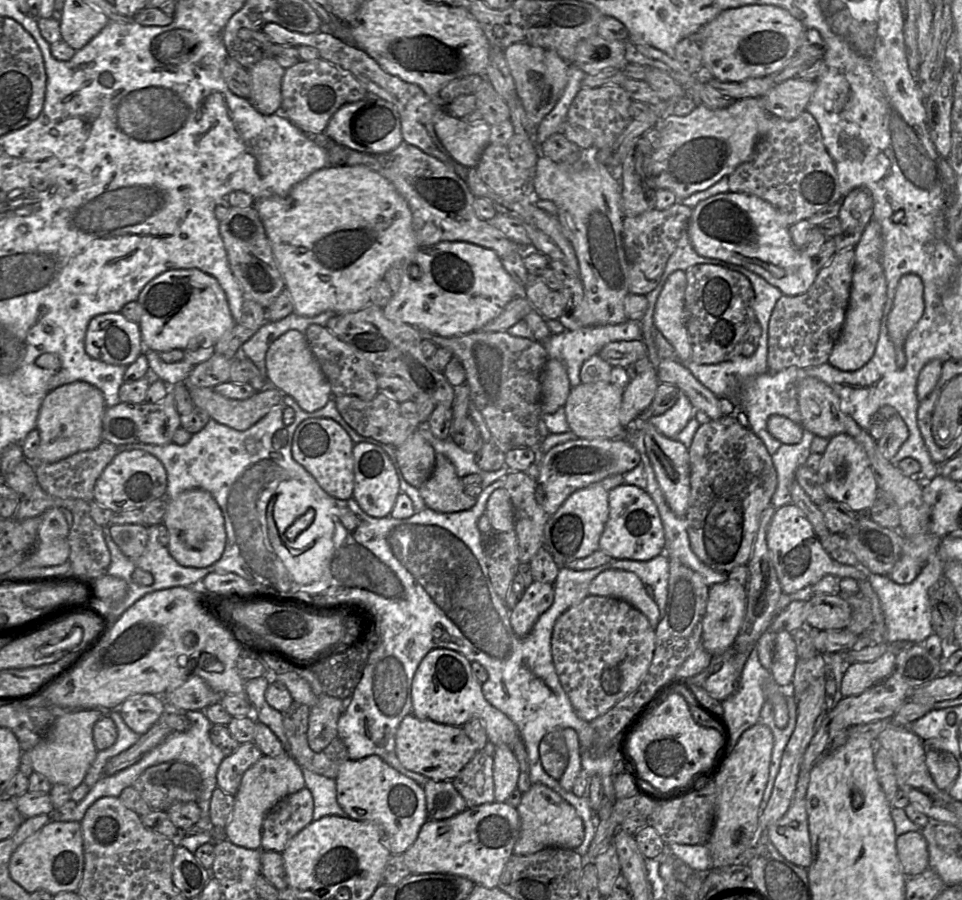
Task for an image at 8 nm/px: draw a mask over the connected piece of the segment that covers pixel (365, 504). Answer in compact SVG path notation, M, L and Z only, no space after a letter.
M361 442L353 450L354 490L353 498L369 516L384 518L390 516L400 494L400 483L396 469L388 454L378 445Z

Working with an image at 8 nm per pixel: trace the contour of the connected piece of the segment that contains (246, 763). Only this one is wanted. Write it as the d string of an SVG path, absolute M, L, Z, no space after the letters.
M253 742L240 744L235 752L226 756L217 771L217 787L235 796L244 773L262 756Z

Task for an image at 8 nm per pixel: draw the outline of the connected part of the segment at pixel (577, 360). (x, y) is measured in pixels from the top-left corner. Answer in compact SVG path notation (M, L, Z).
M558 319L546 320L546 324L551 335L542 344L545 347L549 358L559 359L564 362L572 387L582 383L580 379L580 371L584 362L591 356L598 354L608 343L615 341L643 340L641 324L634 320L627 320L624 323L614 325L588 326L576 331L565 330Z

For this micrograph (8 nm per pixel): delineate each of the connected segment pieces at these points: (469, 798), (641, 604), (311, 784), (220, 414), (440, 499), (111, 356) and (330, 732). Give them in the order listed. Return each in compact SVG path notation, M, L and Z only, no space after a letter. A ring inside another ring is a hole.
M479 750L452 780L467 808L494 801L493 758Z
M608 569L596 576L589 585L589 595L624 600L639 610L656 629L660 621L658 605L647 592L640 578L628 571Z
M301 768L305 786L313 798L312 820L317 821L324 816L347 817L336 800L335 780L315 774Z
M266 381L266 389L244 399L222 396L211 388L190 387L195 407L206 411L218 423L245 431L262 419L275 405L283 404L284 394Z
M435 454L435 468L420 488L425 506L439 513L453 513L471 509L476 499L464 493L464 486L456 471L443 454Z
M120 312L97 315L88 324L85 351L96 360L110 365L129 366L144 354L144 350L139 324L126 319Z
M321 694L317 703L310 708L307 741L312 751L321 752L337 737L337 722L345 703L339 698Z

